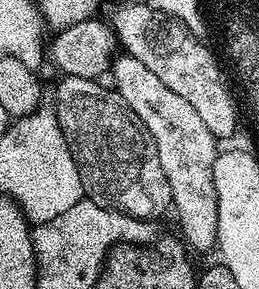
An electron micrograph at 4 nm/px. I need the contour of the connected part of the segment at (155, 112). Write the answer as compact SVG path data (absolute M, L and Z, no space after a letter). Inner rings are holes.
M117 54L112 60L110 79L113 79L114 90L134 109L158 149L158 161L162 161L162 173L166 173L166 181L170 181L172 207L180 218L183 240L198 251L208 251L211 247L213 250L218 233L218 201L214 189L217 138L206 129L197 110L164 85L157 74L150 73L137 58Z

